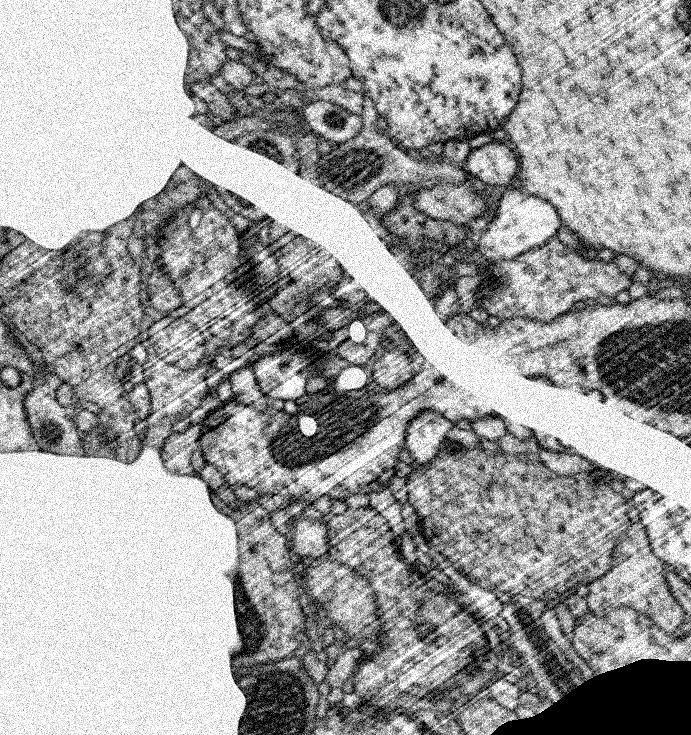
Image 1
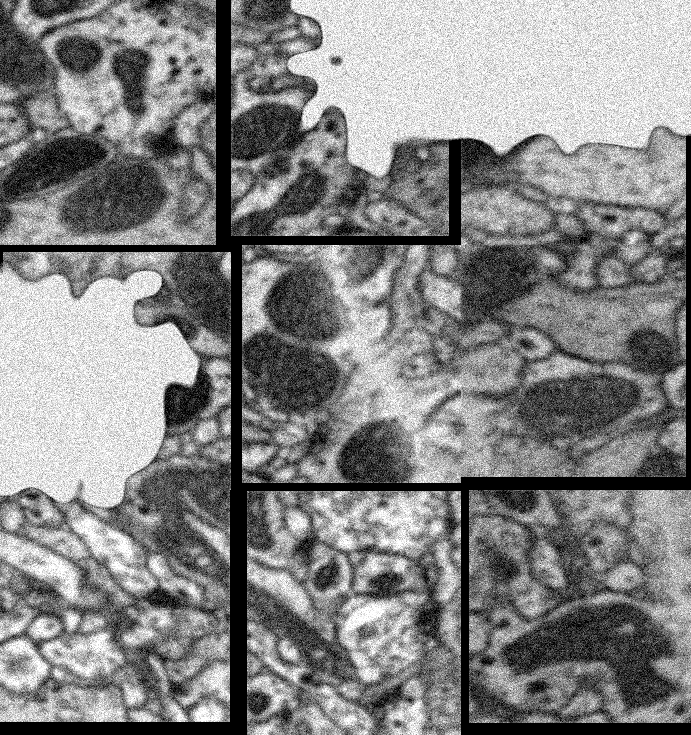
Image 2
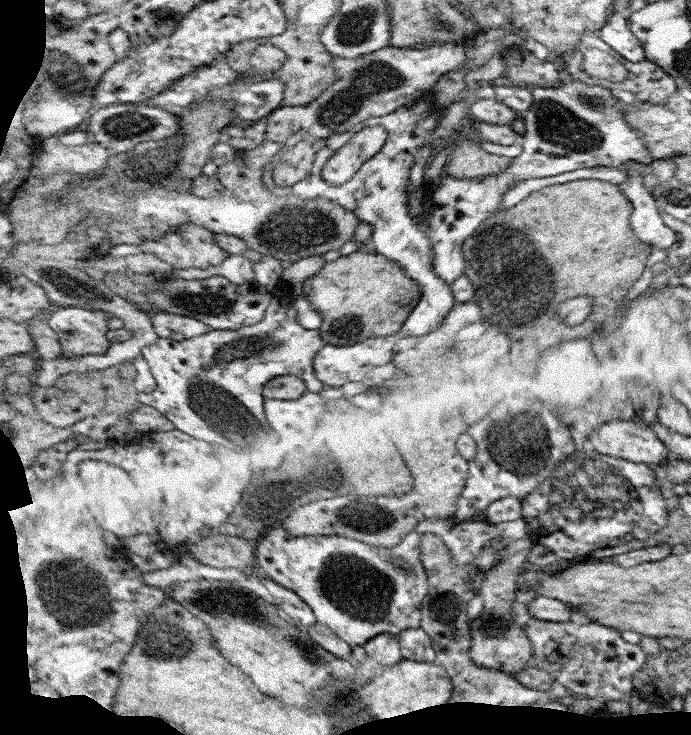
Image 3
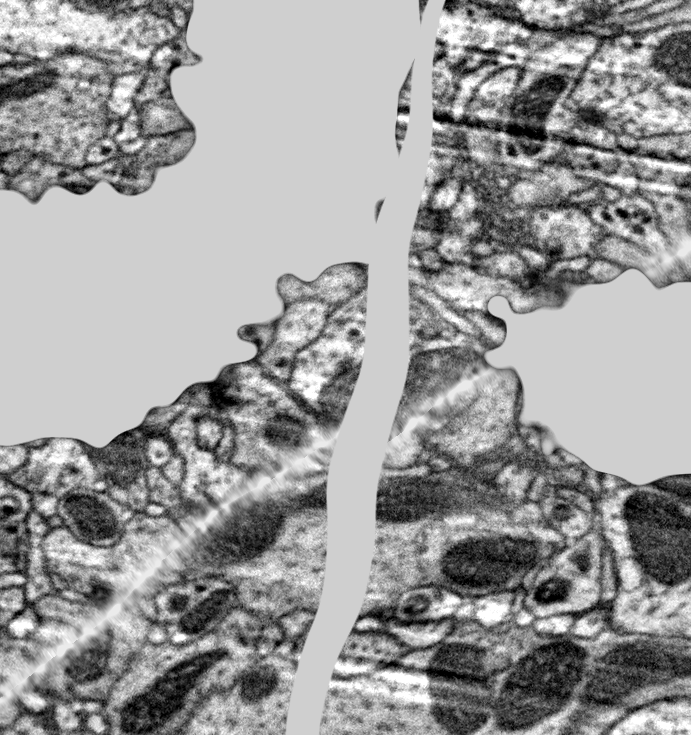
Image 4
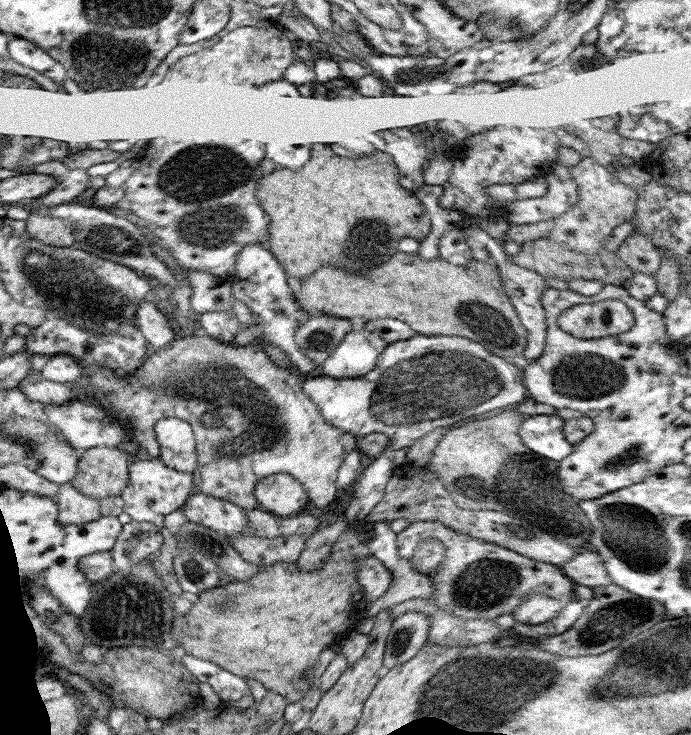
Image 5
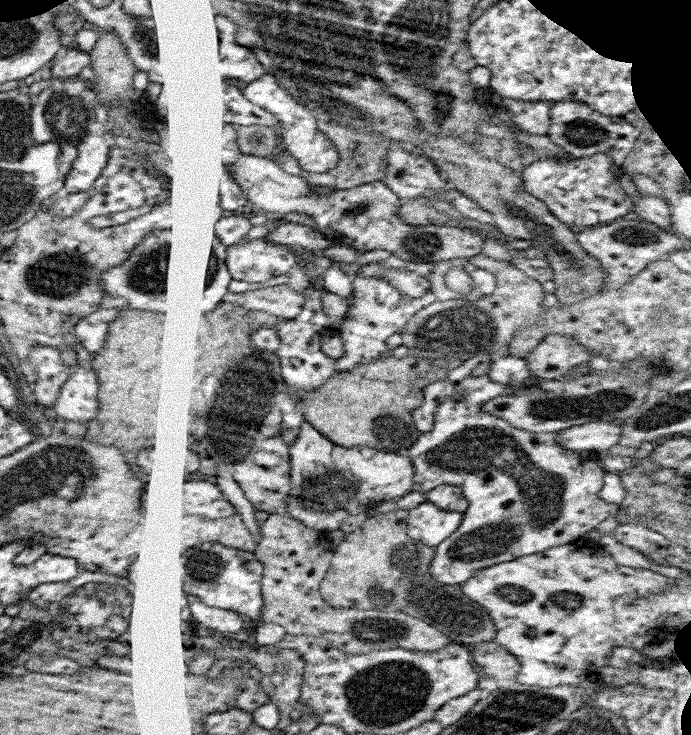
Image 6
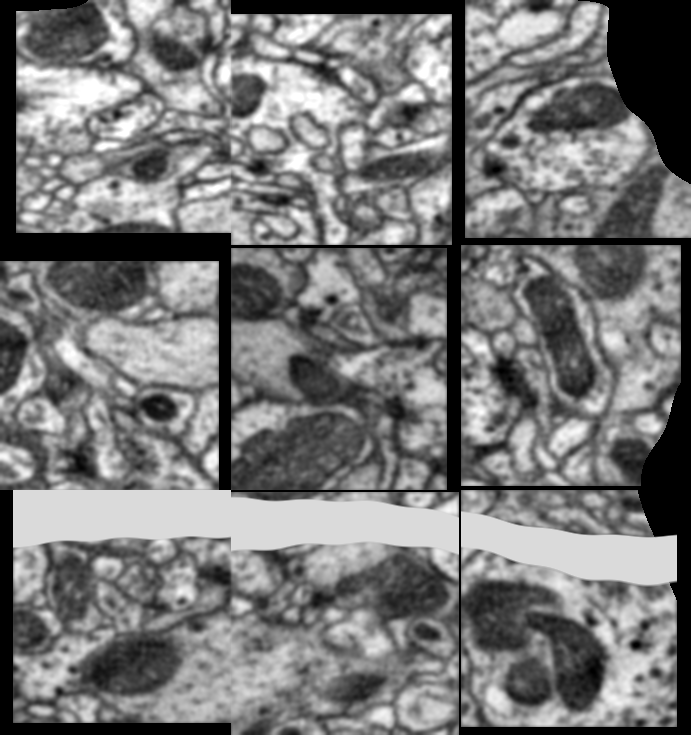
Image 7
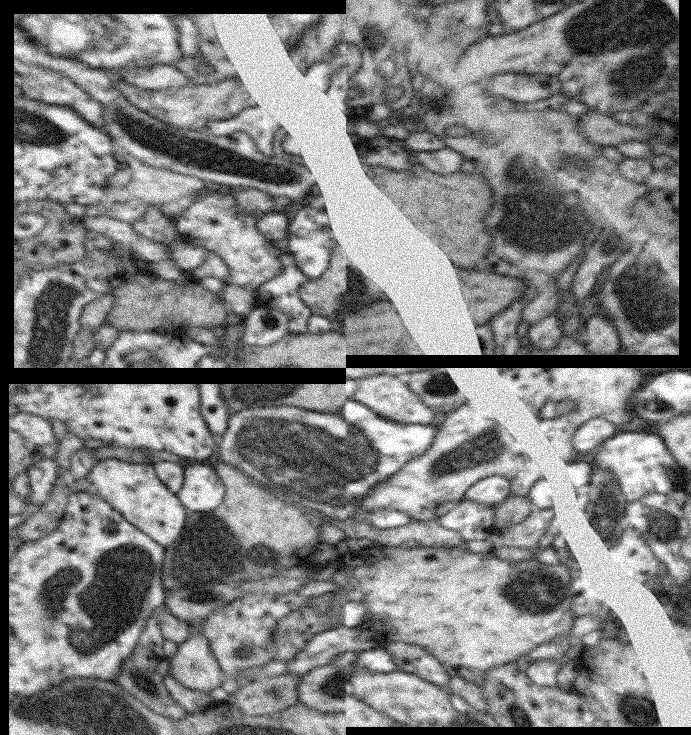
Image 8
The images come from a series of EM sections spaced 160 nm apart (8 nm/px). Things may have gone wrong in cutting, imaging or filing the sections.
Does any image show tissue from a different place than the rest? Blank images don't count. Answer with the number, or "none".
1

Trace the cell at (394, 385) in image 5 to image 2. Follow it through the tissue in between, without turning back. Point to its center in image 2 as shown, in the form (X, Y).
(566, 399)

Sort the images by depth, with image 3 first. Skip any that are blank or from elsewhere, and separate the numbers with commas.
3, 6, 2, 5, 8, 7, 4

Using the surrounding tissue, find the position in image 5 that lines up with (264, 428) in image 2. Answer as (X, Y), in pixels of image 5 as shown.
(72, 158)

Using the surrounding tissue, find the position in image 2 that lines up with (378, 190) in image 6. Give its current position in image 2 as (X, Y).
(193, 614)

